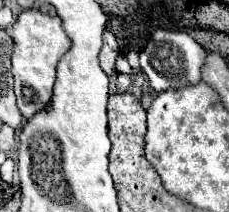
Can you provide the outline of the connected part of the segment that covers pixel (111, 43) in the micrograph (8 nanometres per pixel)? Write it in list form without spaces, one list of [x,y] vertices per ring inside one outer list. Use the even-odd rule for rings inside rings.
[[[105,31],[105,35],[103,35],[103,49],[101,49],[99,61],[101,61],[101,69],[103,69],[109,77],[117,75],[117,69],[115,69],[117,57],[119,57],[119,47],[117,47],[115,35],[113,35],[111,31]]]

